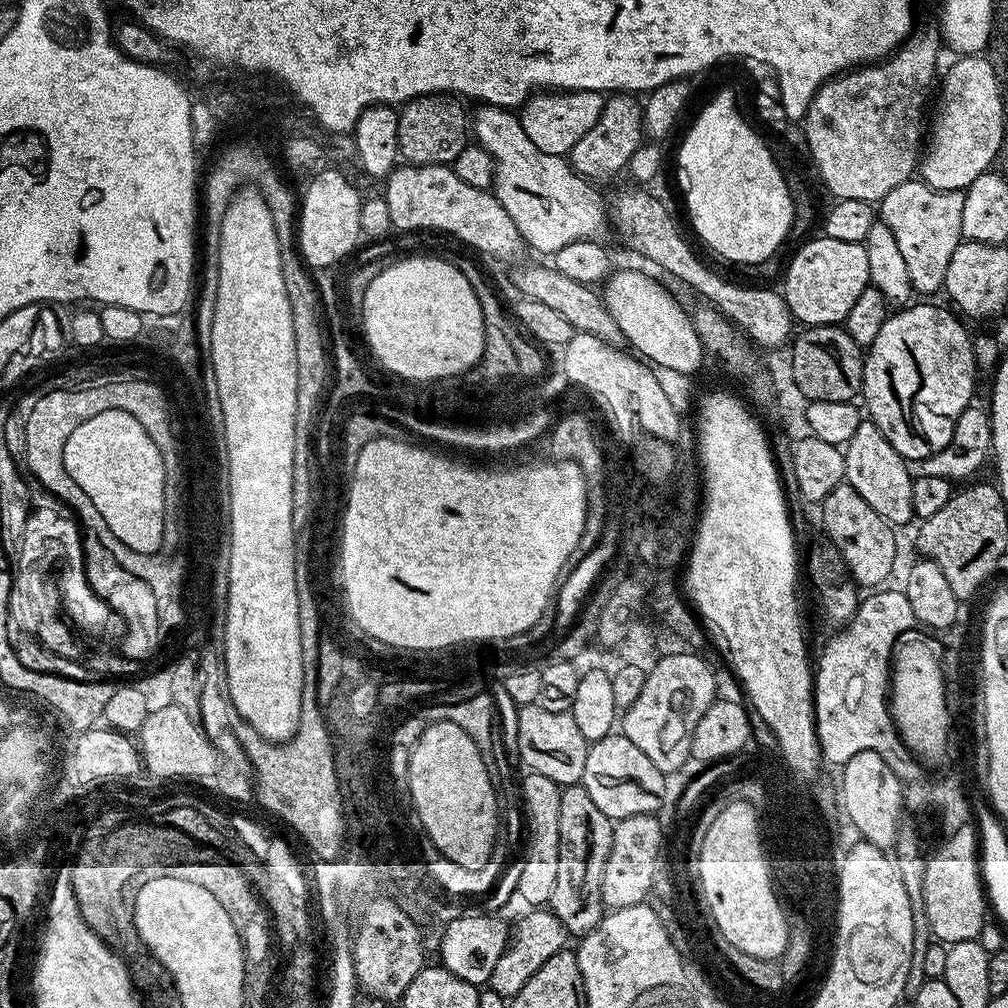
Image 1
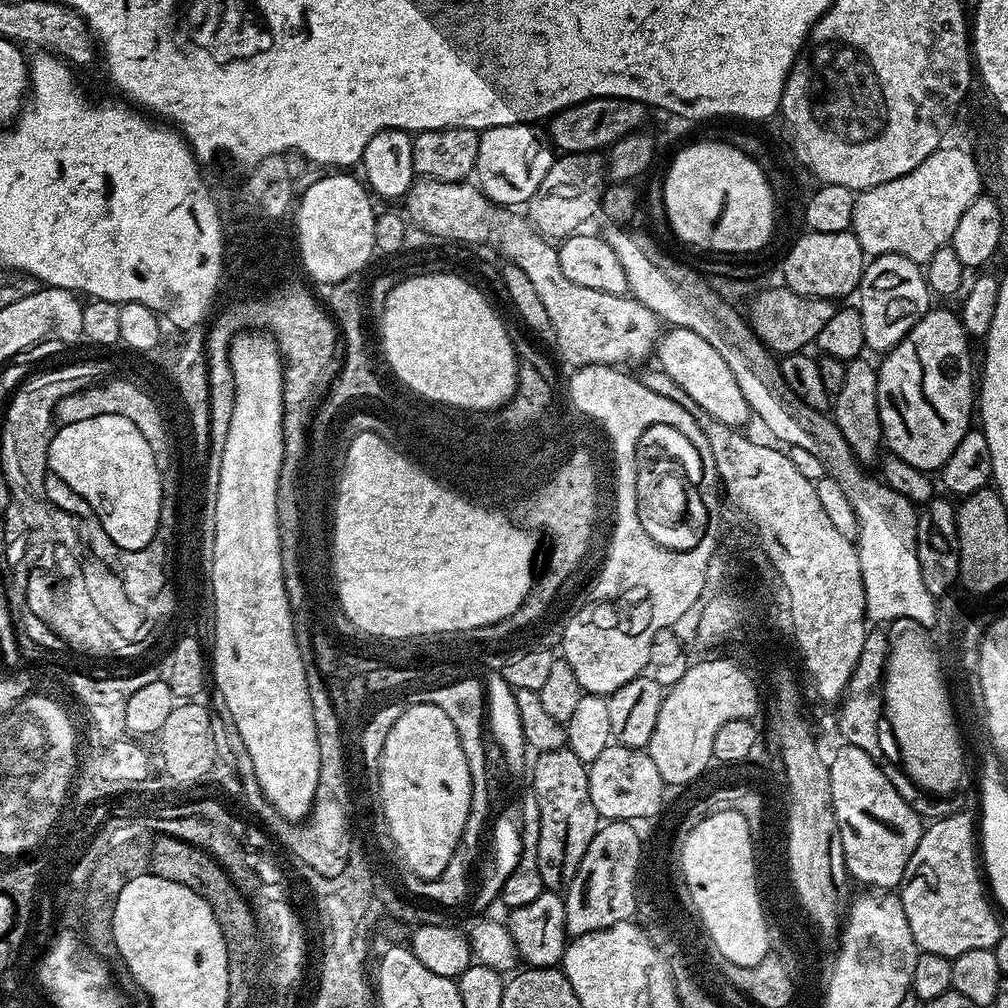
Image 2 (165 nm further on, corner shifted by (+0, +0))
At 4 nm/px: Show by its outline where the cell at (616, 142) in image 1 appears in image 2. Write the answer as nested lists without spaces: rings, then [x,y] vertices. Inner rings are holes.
[[[569,152],[555,157],[550,166],[550,174],[542,178],[542,186],[528,199],[526,205],[527,219],[531,220],[533,228],[541,236],[559,242],[566,236],[579,233],[580,228],[592,215],[600,212],[600,199],[604,196],[606,187],[606,160],[600,152]]]

